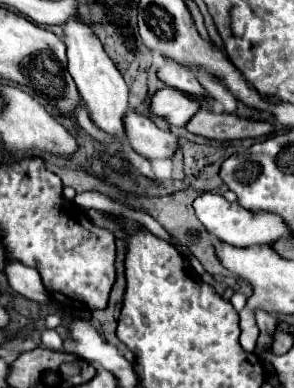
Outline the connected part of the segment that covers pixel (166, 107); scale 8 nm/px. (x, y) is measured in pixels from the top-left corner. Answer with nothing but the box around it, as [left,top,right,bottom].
[150,87,198,127]

